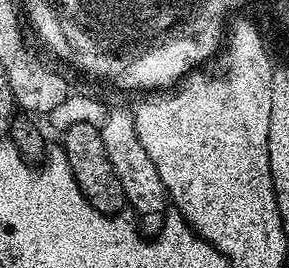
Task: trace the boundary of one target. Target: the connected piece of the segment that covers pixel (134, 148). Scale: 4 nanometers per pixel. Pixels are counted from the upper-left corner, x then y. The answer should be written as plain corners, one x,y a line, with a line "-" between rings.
111,108
102,118
100,128
104,151
108,153
108,163
112,163
112,171
116,175
116,179
120,179
120,187
126,196
126,205
135,209
133,212
140,218
143,230
157,231
161,229
164,214
167,212
165,209
168,209
166,188
160,179
160,173
156,171
156,167
152,167
152,159
146,157
144,147
140,147
140,143
136,139
133,112
129,108

